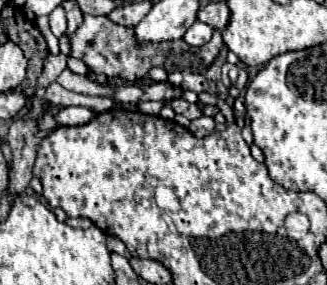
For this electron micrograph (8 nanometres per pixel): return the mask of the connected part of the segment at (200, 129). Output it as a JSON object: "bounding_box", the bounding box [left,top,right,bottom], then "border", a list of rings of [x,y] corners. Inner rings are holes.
{"bounding_box":[189,117,215,137],"border":[[[199,117],[199,119],[191,121],[189,131],[191,131],[195,137],[207,137],[209,133],[215,131],[215,121],[213,121],[211,117]]]}

